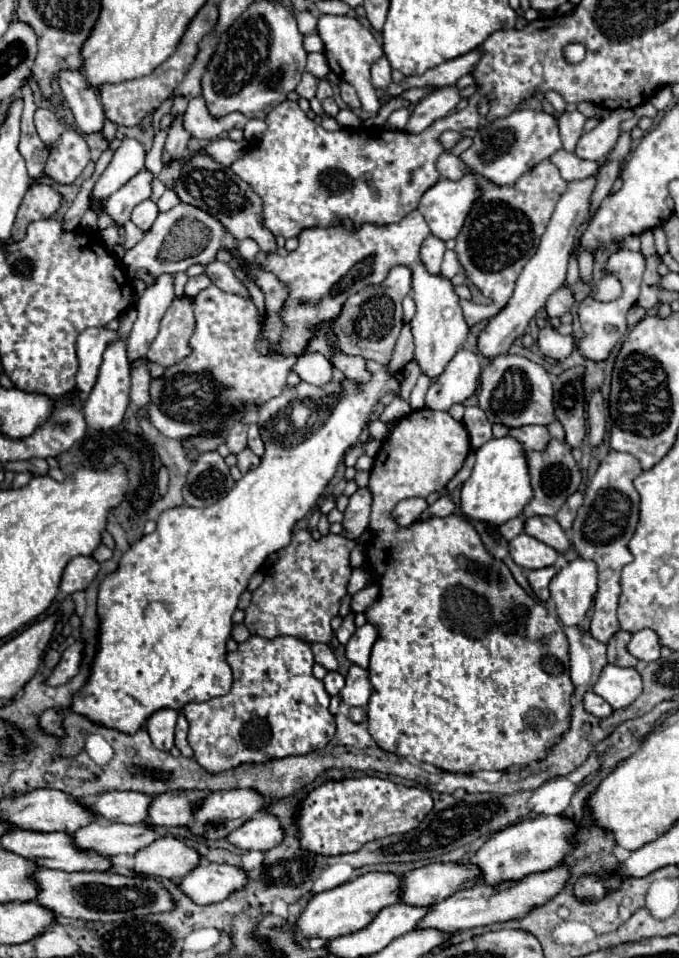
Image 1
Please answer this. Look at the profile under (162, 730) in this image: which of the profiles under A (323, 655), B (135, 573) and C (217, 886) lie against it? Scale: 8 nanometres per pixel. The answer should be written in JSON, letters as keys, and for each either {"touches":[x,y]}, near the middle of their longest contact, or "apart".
{"A":"apart","B":{"touches":[157,710]},"C":"apart"}

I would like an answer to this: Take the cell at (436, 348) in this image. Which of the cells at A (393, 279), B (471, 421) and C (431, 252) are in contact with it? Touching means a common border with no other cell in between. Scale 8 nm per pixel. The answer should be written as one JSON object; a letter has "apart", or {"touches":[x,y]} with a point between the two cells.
{"A":{"touches":[411,280]},"B":"apart","C":{"touches":[427,270]}}

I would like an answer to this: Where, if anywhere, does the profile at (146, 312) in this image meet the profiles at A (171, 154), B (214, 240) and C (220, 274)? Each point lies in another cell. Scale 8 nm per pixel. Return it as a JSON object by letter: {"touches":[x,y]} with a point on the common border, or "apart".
{"A":"apart","B":{"touches":[165,273]},"C":"apart"}

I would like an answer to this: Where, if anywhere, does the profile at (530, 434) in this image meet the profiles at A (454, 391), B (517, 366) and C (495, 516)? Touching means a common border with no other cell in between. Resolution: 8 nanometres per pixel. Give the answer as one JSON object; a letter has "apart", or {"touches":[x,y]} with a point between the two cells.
{"A":"apart","B":{"touches":[518,427]},"C":{"touches":[514,438]}}

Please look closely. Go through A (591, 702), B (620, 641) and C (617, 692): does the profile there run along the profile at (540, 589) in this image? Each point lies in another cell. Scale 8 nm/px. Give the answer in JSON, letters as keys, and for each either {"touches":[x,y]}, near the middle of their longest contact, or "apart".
{"A":"apart","B":"apart","C":"apart"}

